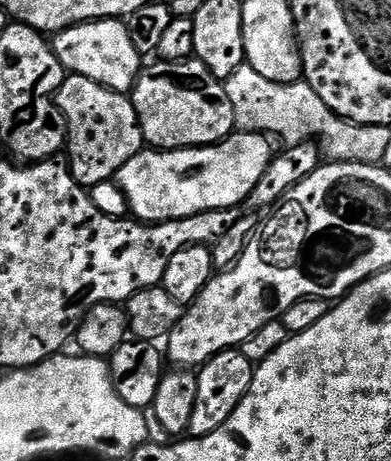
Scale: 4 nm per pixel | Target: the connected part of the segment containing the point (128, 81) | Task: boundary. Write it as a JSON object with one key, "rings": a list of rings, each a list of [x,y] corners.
{"rings":[[[120,19],[92,21],[64,29],[53,36],[52,46],[62,66],[72,75],[83,75],[113,91],[130,93],[144,66],[125,22]]]}

